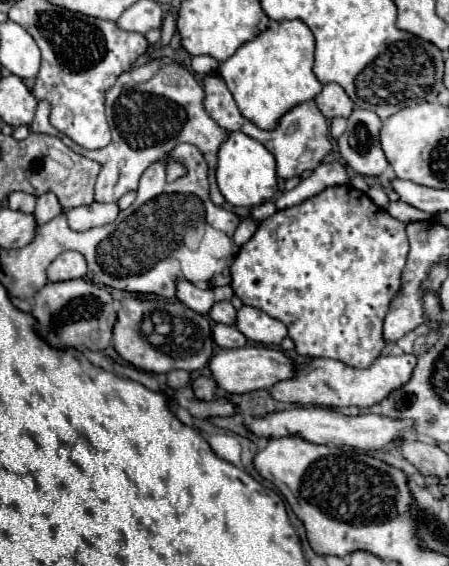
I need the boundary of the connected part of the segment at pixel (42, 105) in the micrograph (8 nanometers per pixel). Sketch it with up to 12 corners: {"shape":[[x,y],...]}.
{"shape":[[39,101],[31,121],[33,133],[59,137],[67,147],[90,158],[90,150],[75,145],[49,123],[49,103]]}

